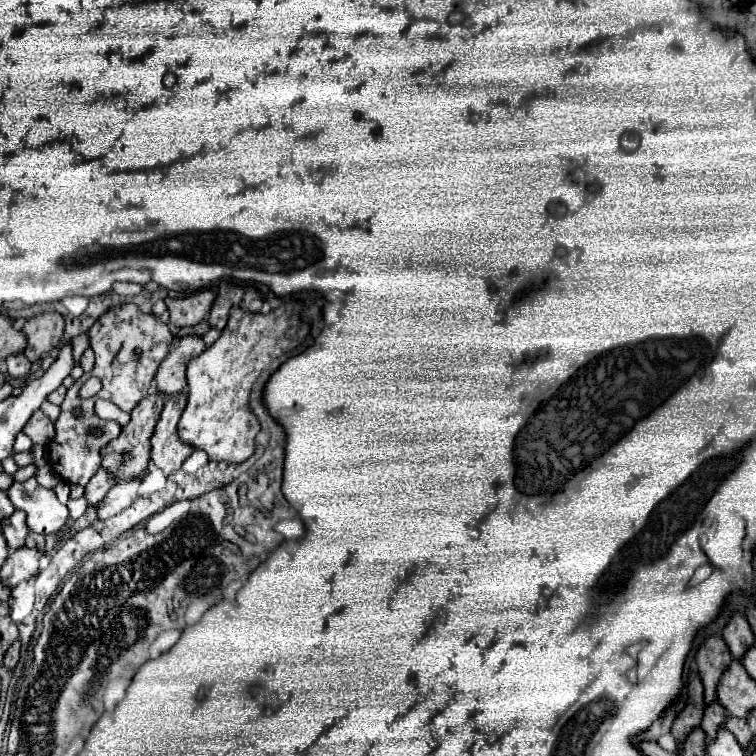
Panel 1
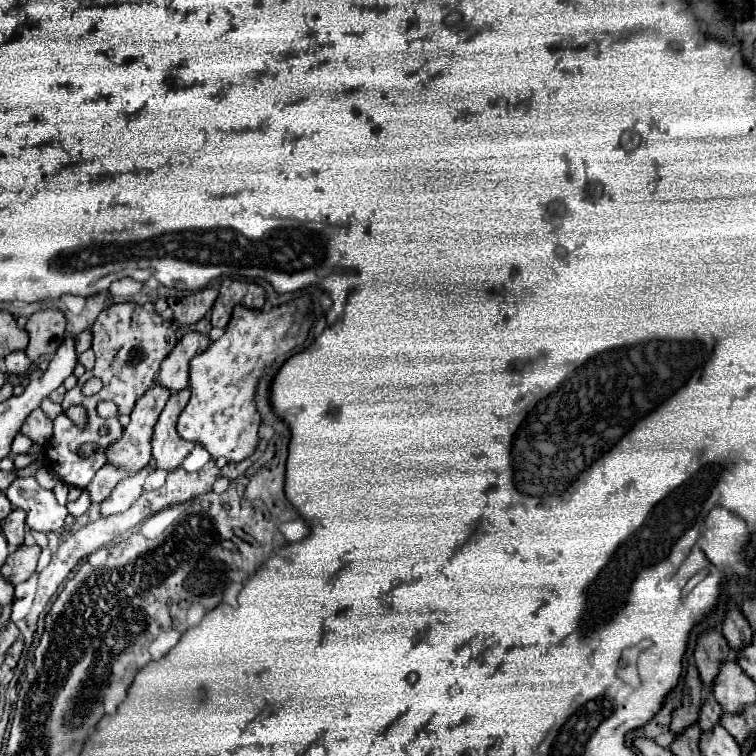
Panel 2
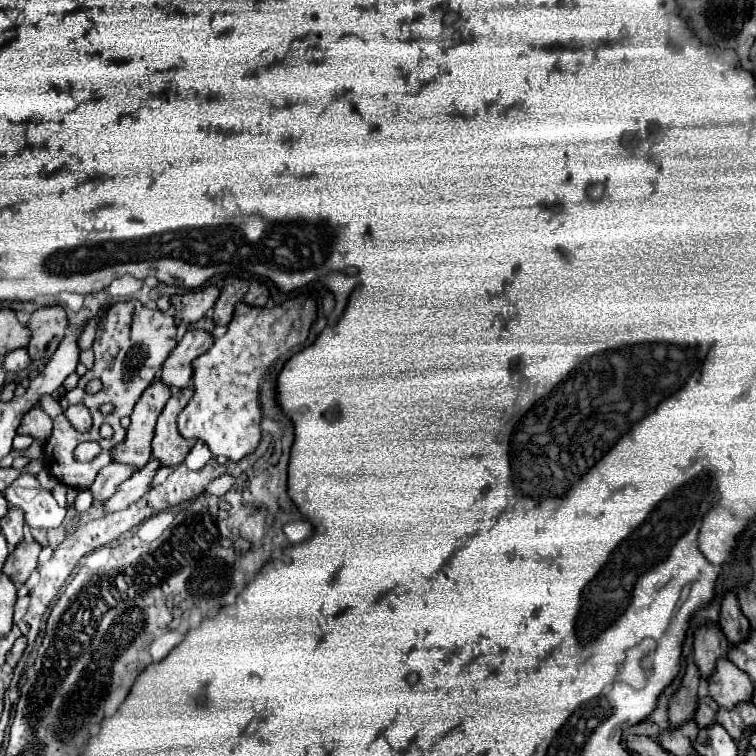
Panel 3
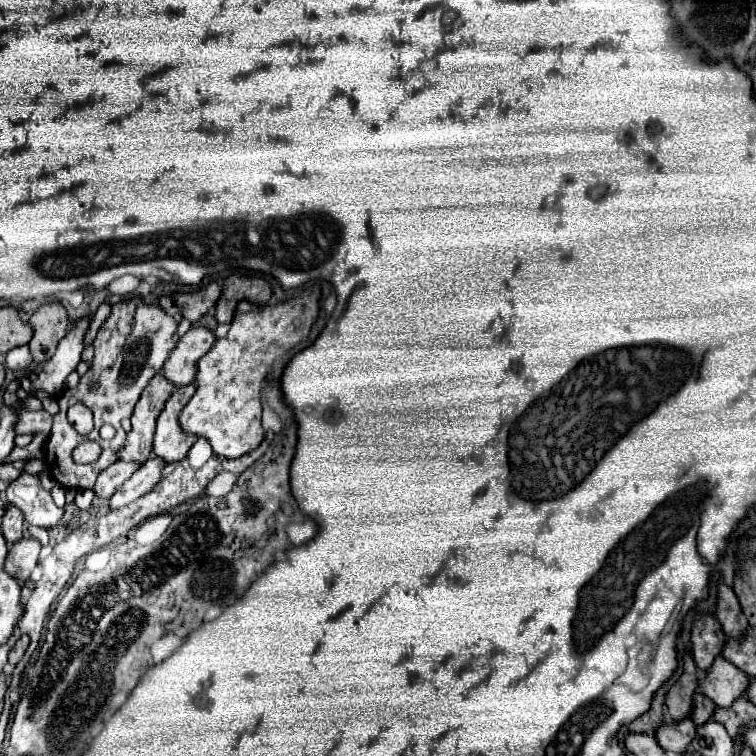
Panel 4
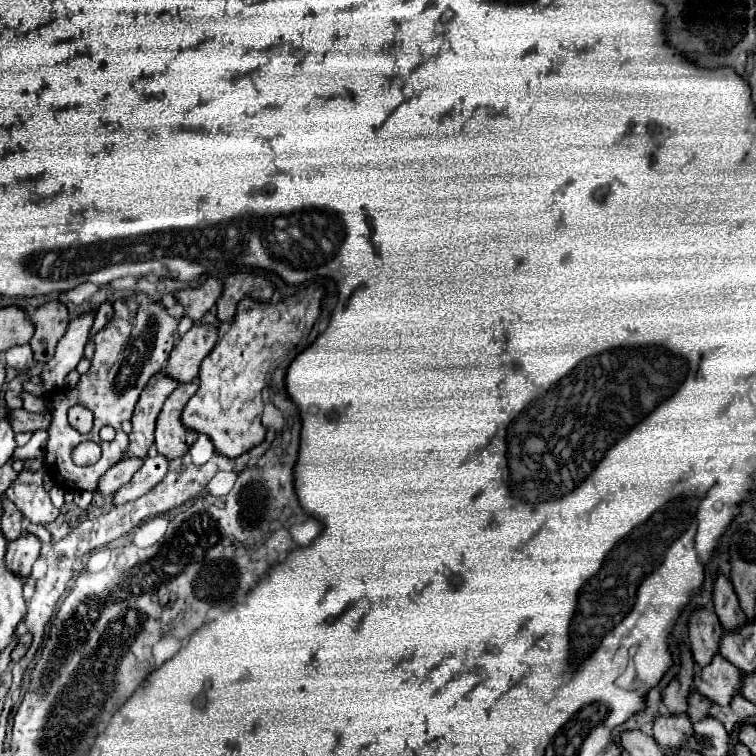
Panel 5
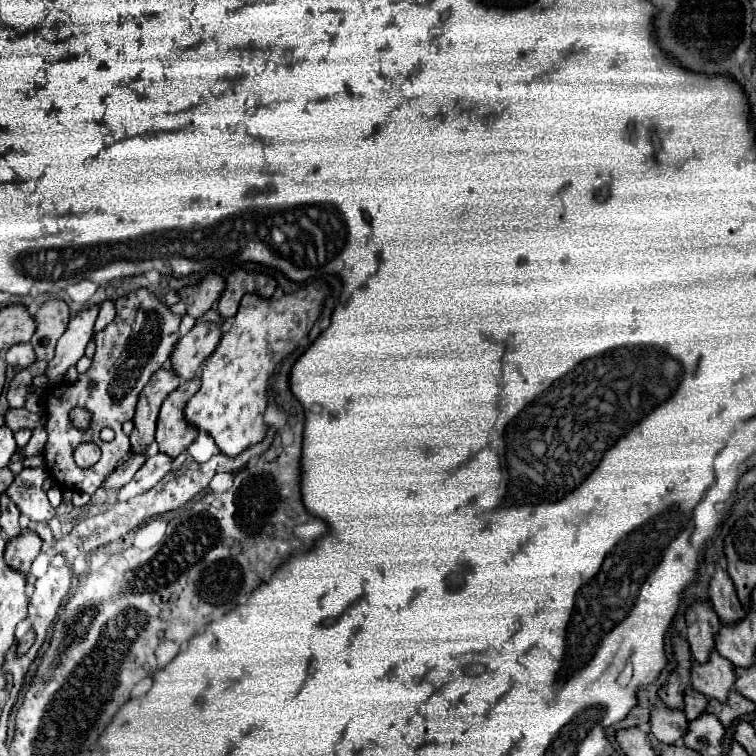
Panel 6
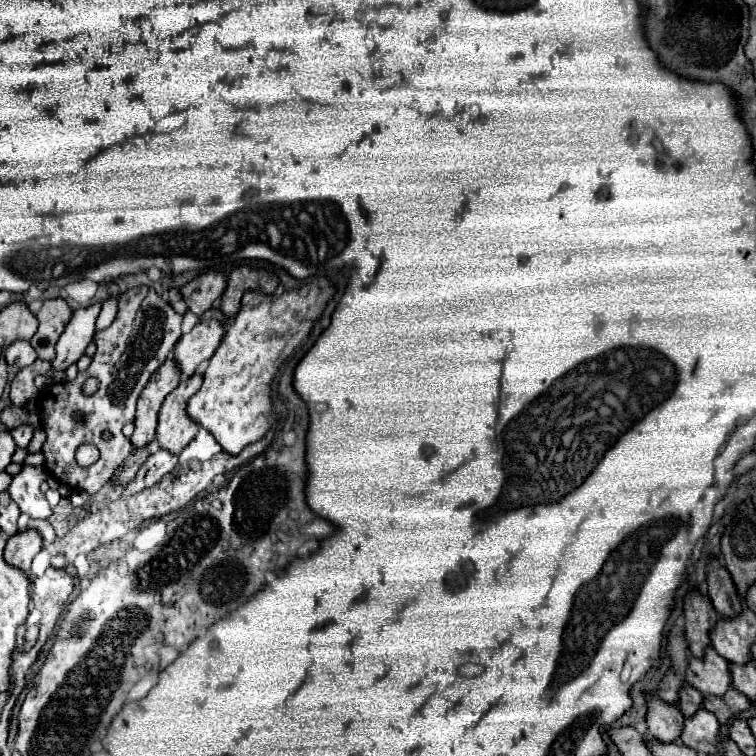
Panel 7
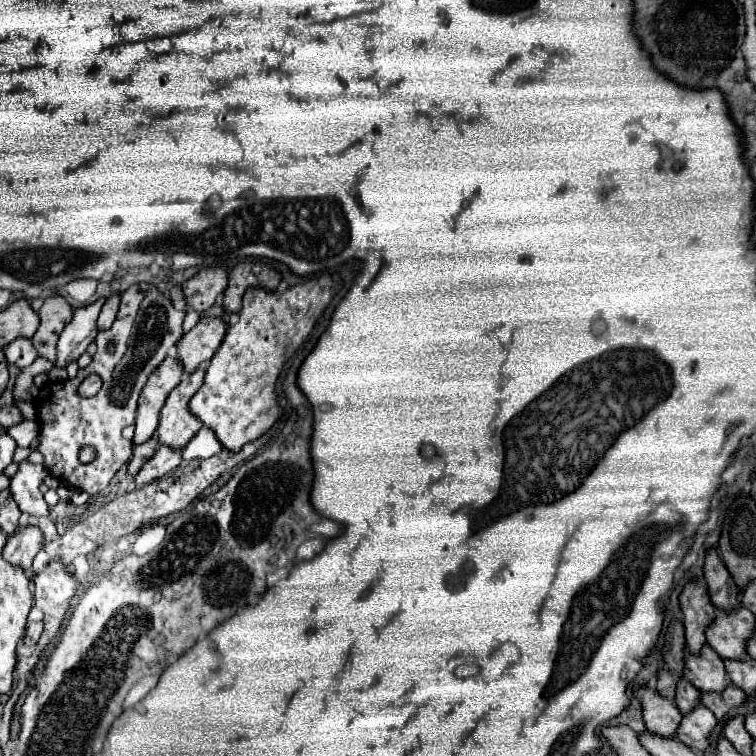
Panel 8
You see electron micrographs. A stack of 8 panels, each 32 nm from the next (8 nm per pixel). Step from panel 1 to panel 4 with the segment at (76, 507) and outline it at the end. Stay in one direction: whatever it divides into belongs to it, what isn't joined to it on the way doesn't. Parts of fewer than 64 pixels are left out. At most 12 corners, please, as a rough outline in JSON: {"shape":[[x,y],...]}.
{"shape":[[78,490],[74,504],[80,510],[88,510],[94,498],[92,490]]}

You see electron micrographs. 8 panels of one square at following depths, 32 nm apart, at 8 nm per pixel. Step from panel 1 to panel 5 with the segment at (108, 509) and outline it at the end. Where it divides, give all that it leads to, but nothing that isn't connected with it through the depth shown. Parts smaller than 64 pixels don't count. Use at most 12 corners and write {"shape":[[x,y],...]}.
{"shape":[[164,456],[146,458],[124,484],[114,504],[130,502],[152,490],[168,472]]}

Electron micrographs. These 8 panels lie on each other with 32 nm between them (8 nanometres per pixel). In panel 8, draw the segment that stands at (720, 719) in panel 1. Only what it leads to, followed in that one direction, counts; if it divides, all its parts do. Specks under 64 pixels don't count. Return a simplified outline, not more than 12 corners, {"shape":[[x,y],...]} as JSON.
{"shape":[[680,678],[676,684],[674,704],[686,714],[700,702],[694,684]]}

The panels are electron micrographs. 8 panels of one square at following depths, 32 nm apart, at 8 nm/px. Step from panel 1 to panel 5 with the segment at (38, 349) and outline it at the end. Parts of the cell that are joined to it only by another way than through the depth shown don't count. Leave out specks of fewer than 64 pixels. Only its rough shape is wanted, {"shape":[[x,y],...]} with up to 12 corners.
{"shape":[[60,300],[46,302],[32,322],[34,358],[48,362],[70,322]]}

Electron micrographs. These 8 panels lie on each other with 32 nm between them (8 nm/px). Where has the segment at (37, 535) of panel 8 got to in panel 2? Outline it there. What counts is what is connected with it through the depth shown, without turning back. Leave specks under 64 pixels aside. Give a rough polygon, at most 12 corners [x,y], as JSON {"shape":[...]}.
{"shape":[[22,544],[8,556],[2,574],[20,584],[32,576],[40,546]]}

